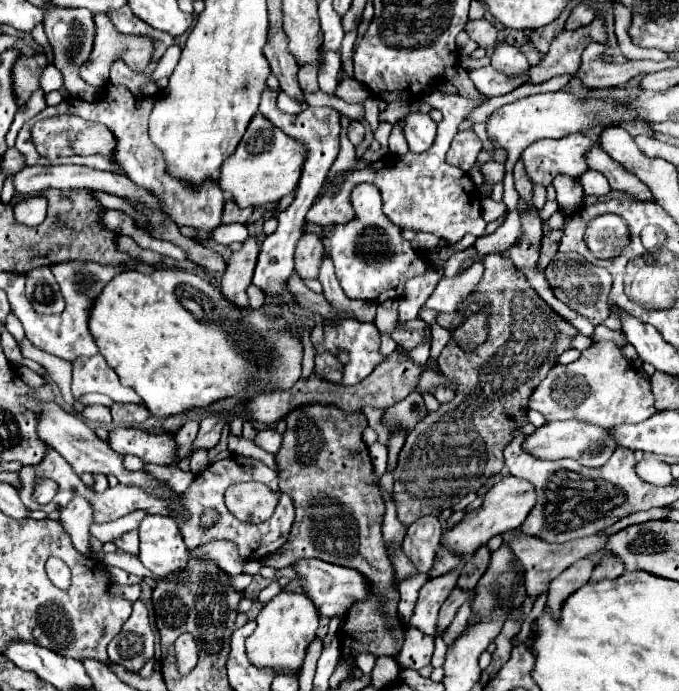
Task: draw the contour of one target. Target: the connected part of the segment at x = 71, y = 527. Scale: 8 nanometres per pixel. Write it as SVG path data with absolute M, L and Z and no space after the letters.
M74 498L62 512L60 522L64 526L64 532L68 532L74 548L82 552L84 556L90 554L88 538L90 538L90 524L92 524L92 506L84 498Z

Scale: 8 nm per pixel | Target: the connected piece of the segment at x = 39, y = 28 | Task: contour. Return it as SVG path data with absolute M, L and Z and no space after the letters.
M43 22L37 24L35 28L31 31L31 35L33 39L40 45L42 45L45 49L45 54L48 56L48 62L53 64L54 54L50 43L48 42L48 38L46 36Z

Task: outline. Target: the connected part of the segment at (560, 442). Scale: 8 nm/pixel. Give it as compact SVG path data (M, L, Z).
M564 420L564 422L550 422L538 428L534 434L528 436L524 442L524 450L542 460L562 460L572 458L584 466L602 466L608 462L612 452L618 448L616 440L608 436L608 428L596 428L594 424L584 424L582 420Z

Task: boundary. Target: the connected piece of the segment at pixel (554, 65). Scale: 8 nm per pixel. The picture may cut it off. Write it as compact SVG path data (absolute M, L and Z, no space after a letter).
M596 18L586 28L560 32L552 40L548 54L542 58L542 64L532 66L528 70L530 82L538 84L558 74L574 74L580 68L580 56L584 48L590 42L604 42L604 40L606 40L606 26L600 18Z

